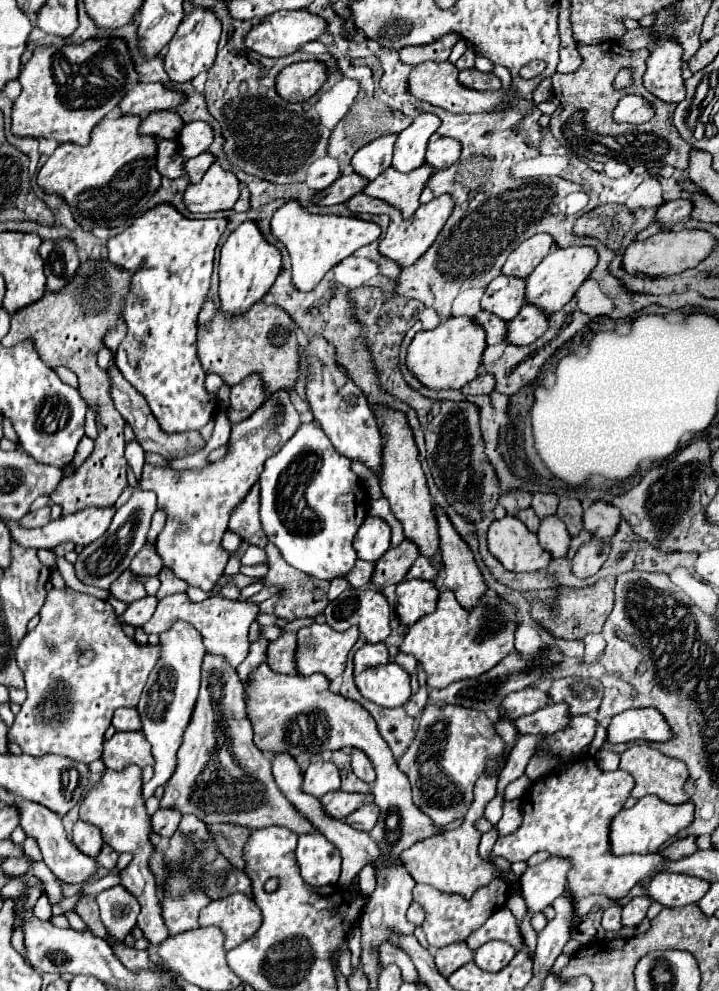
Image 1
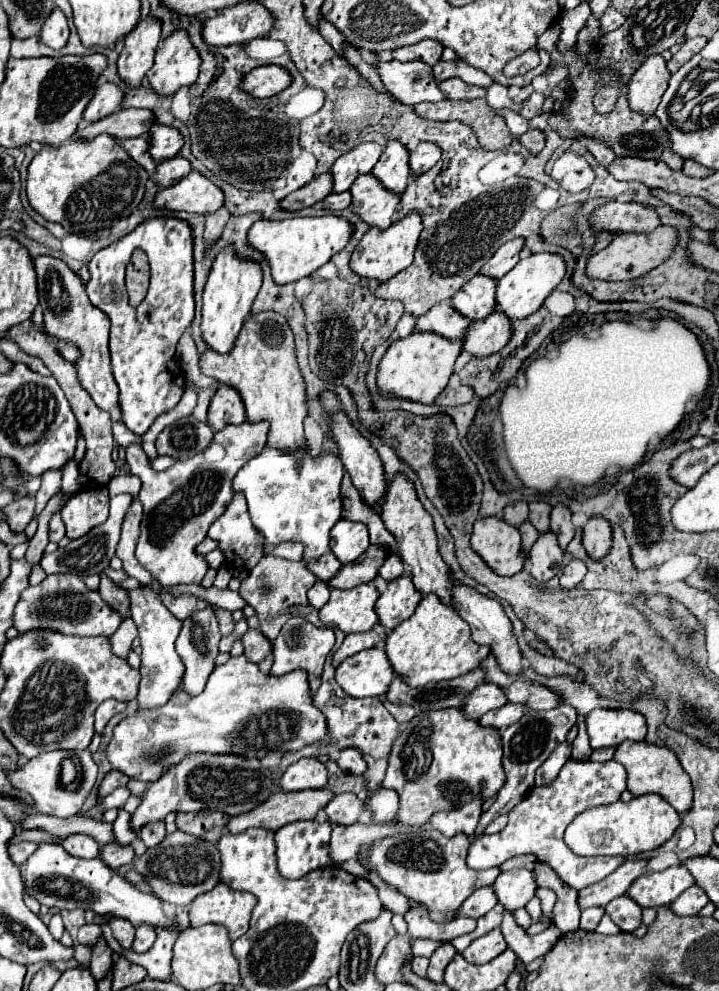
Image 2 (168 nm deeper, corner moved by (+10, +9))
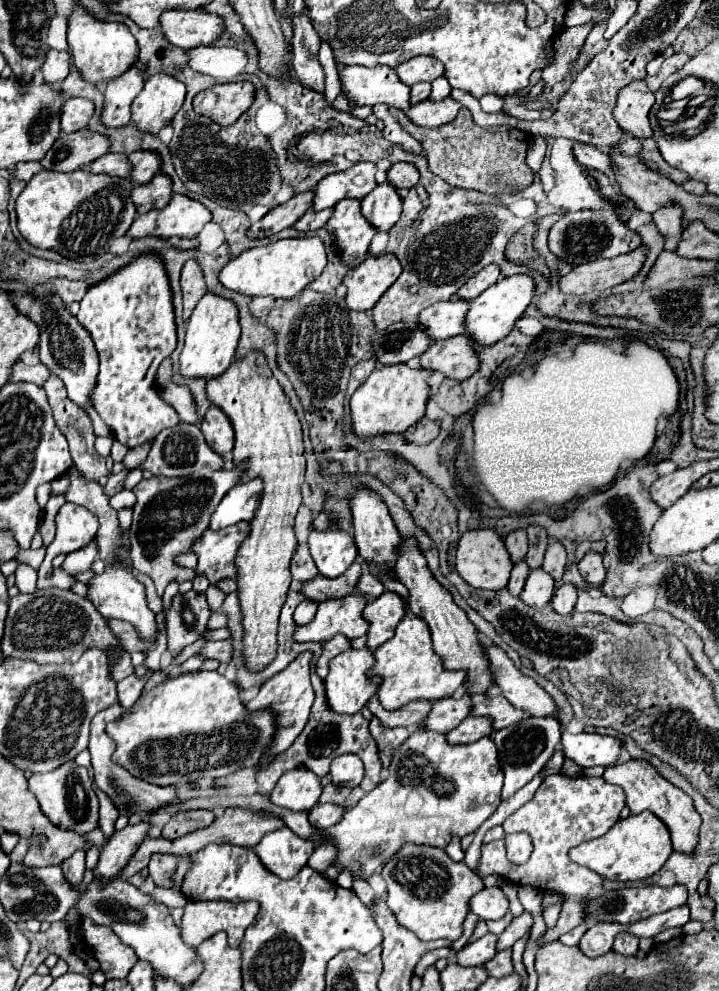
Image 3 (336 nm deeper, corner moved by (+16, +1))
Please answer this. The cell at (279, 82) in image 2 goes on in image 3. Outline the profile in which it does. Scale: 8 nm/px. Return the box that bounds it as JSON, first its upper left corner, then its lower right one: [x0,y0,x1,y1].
[194,81,254,125]

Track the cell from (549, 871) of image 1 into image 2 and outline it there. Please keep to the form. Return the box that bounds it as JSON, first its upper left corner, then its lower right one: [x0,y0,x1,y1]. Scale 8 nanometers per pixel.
[492,869,536,911]

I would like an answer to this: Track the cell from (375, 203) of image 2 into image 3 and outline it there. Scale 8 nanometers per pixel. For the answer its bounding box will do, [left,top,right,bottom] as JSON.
[326,199,376,267]

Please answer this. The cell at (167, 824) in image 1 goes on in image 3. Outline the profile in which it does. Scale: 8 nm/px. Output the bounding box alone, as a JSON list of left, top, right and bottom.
[148,853,178,887]

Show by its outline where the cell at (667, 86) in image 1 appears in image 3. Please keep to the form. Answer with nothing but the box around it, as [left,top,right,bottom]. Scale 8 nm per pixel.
[614,79,654,137]

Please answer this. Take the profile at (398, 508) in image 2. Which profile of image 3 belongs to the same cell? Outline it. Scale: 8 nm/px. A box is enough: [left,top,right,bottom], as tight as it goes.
[396,537,492,695]

